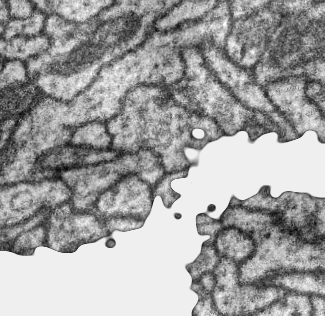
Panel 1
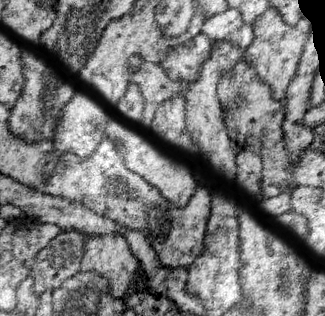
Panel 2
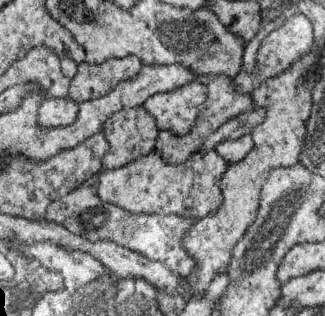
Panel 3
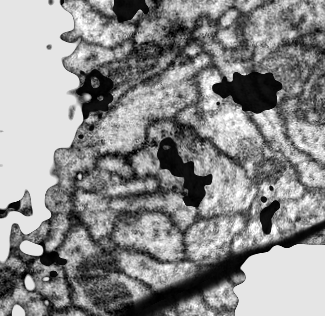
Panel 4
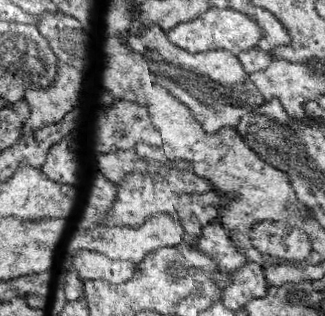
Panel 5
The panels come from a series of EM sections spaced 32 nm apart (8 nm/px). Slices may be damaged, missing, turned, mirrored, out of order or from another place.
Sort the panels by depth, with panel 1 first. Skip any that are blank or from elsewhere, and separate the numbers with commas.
1, 3, 4, 5, 2

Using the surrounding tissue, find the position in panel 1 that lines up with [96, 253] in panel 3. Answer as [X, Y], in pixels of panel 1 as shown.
[263, 100]

